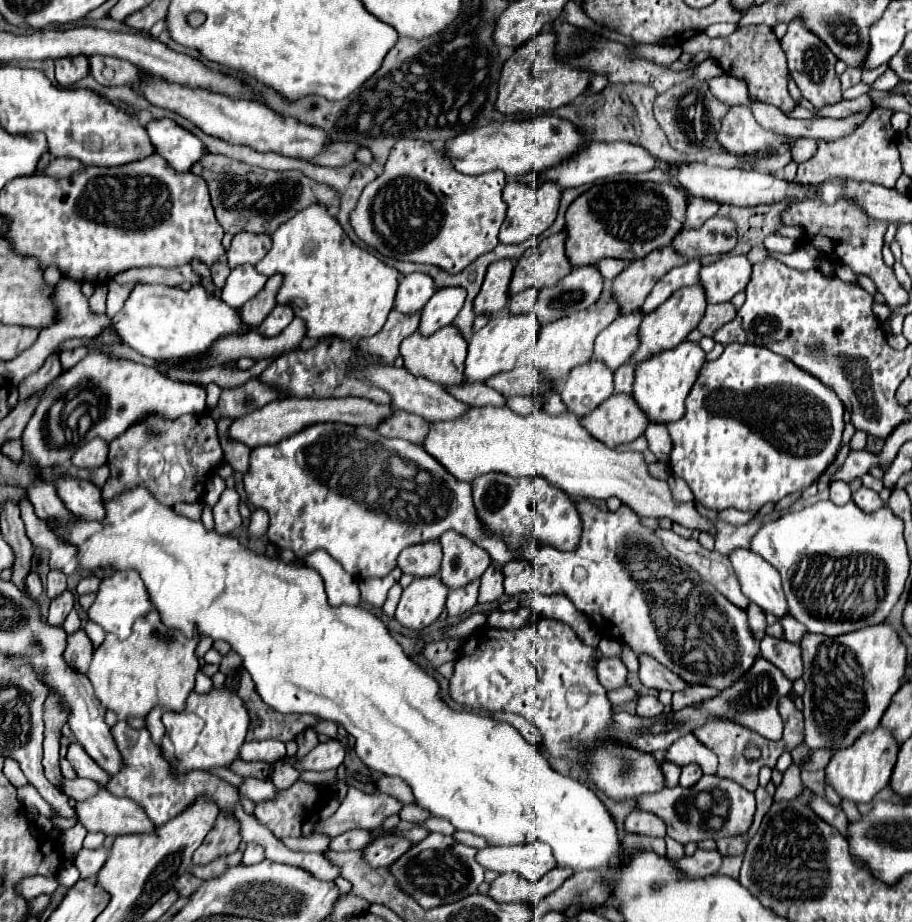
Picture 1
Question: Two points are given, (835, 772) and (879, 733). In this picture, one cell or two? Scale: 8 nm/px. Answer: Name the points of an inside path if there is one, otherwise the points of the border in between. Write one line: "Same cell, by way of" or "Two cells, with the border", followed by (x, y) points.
Same cell, by way of (834, 762), (874, 750)

